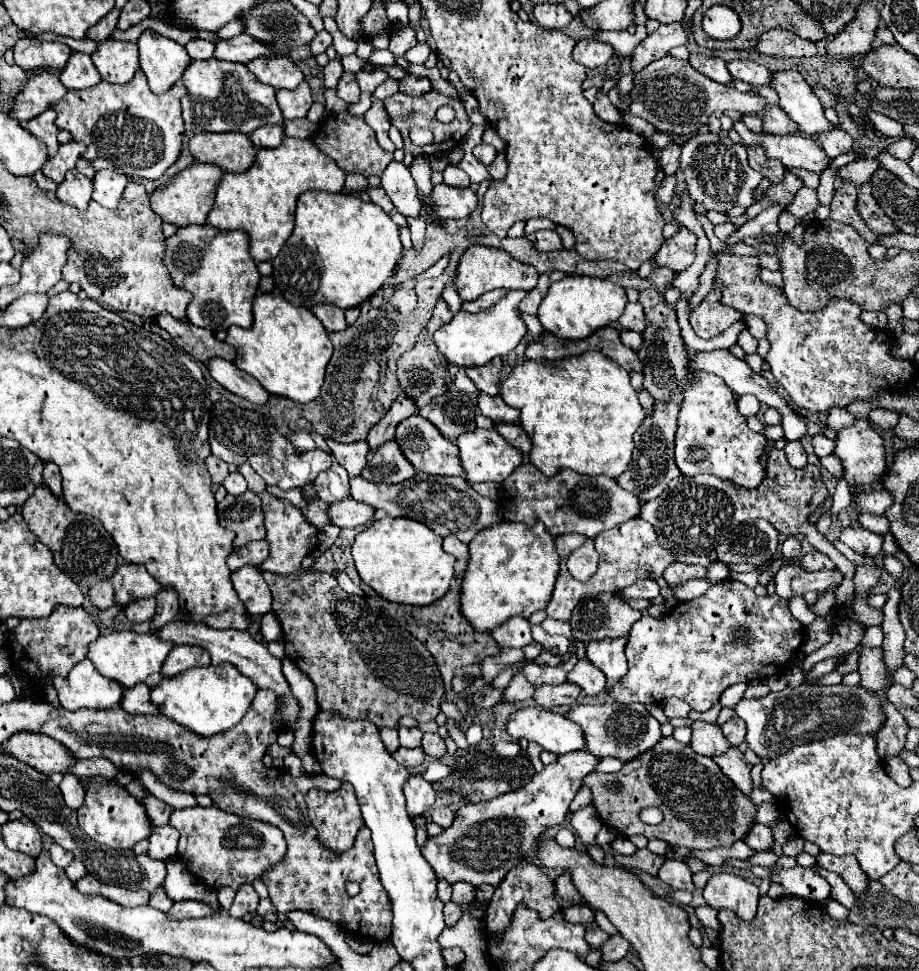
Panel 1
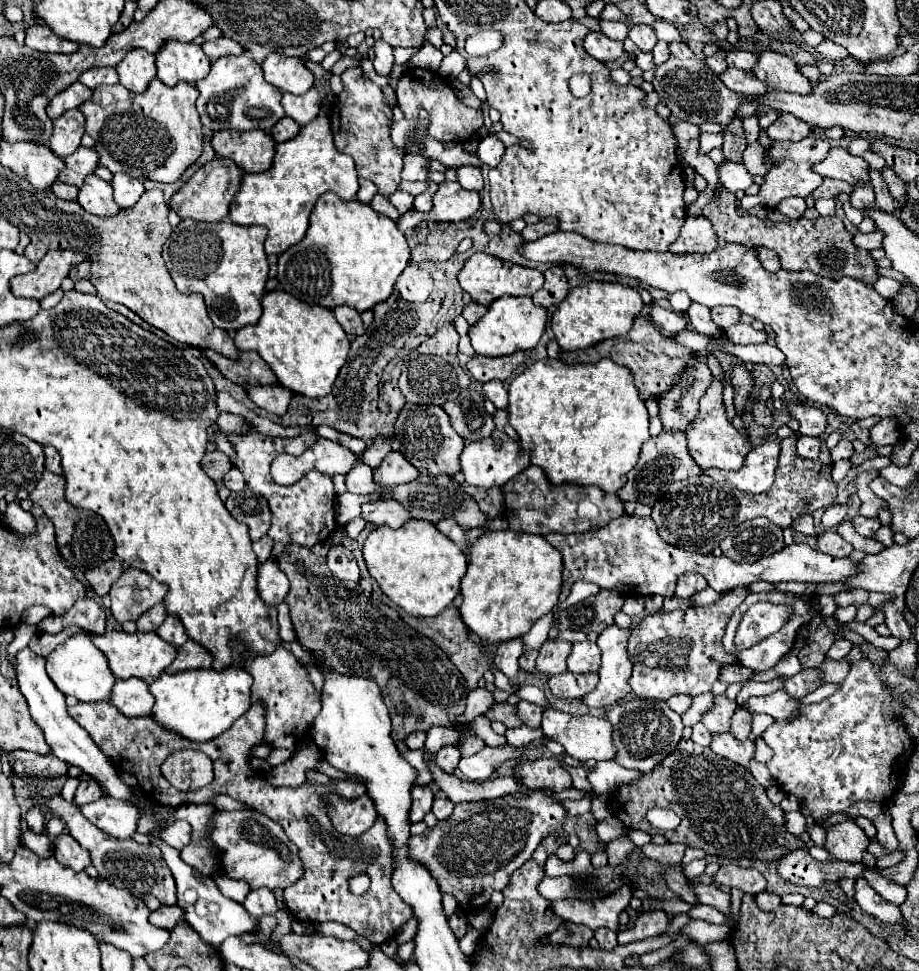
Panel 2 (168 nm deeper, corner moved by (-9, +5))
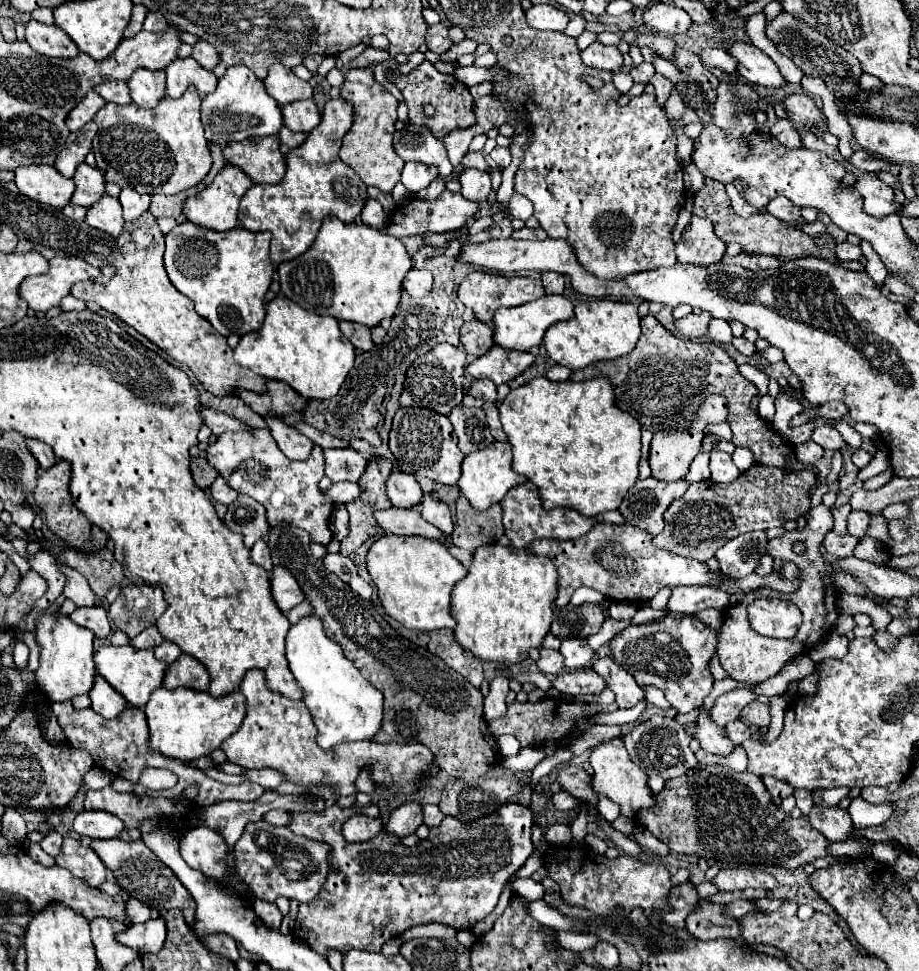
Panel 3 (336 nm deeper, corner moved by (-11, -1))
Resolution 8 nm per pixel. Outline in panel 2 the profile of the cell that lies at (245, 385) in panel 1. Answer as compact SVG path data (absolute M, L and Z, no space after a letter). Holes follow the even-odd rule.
M273 385L273 387L251 387L249 389L249 399L265 409L267 413L273 413L277 417L283 417L287 411L287 405L291 401L291 393L281 387L281 385Z

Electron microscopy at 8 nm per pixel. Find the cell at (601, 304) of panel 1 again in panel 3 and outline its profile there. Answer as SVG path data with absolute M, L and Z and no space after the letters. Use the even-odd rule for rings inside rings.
M591 299L575 305L575 315L571 319L551 325L543 337L543 345L555 363L575 371L595 361L627 355L639 339L639 321L639 309L633 303L615 299Z

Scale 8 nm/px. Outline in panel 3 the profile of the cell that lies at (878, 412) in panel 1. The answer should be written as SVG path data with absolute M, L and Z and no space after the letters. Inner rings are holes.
M883 447L883 449L877 449L877 453L875 453L873 459L871 459L871 465L867 465L867 467L863 467L863 469L859 471L859 479L861 479L861 481L867 481L867 479L883 473L883 471L889 469L889 467L891 467L889 451L887 451L885 447Z

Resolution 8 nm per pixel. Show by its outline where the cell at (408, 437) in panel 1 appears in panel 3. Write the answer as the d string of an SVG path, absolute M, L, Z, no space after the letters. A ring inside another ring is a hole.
M401 407L393 417L393 429L389 433L389 449L397 459L401 471L415 477L427 477L443 485L455 485L461 477L461 463L465 455L455 441L453 425L445 415L439 415L425 407Z

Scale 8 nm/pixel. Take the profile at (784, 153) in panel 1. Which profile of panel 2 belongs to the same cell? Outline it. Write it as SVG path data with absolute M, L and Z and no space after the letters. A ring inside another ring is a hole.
M833 147L825 161L815 165L815 173L831 179L841 179L851 185L871 185L869 163L861 157L849 155L849 151L843 147Z

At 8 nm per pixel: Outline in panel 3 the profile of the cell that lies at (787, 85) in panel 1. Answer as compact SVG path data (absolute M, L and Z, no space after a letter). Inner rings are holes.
M733 43L729 53L739 61L737 73L753 85L761 85L767 89L781 89L787 85L783 75L779 73L777 65L769 55L765 55L761 49L755 45L745 45L745 43Z

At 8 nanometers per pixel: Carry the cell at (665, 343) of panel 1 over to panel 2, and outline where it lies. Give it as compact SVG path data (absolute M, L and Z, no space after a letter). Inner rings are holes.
M705 357L697 359L695 367L689 367L681 381L659 399L659 417L663 431L685 431L697 417L701 395L709 389L711 371Z

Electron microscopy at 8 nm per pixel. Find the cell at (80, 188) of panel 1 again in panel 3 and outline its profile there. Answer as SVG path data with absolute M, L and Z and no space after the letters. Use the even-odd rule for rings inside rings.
M103 195L97 203L93 203L89 209L87 209L87 217L85 221L99 229L99 231L105 231L105 233L111 233L111 235L119 235L123 231L123 215L121 215L121 205L119 205L119 199L117 197L111 197L111 195Z

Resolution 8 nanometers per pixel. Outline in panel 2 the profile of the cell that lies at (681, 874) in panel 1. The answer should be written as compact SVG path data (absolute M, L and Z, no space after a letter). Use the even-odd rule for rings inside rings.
M692 883L691 888L697 893L699 903L711 905L711 907L719 909L725 917L729 917L729 911L731 911L731 893L725 893L725 891L721 891L715 885L704 885L701 883Z

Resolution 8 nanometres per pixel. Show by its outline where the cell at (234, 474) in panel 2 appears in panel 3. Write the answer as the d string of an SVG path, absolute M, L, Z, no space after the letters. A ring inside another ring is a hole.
M217 477L215 479L215 483L211 485L211 495L213 495L213 499L215 501L219 501L219 503L223 503L223 505L229 505L231 501L235 501L237 497L239 497L239 493L235 491L235 489L231 489L229 485L227 485L227 481L225 481L225 477Z

